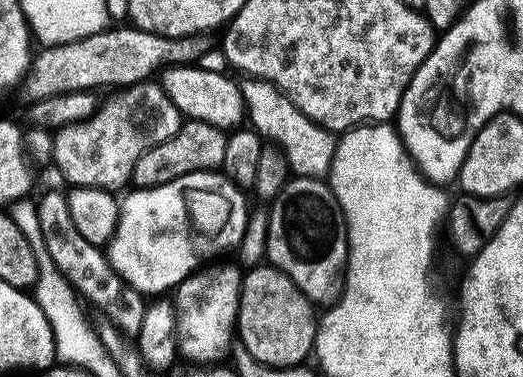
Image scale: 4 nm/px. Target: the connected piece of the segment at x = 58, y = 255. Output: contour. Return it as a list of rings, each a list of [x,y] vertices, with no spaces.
[[[48,191],[42,199],[37,199],[36,205],[44,248],[48,256],[52,256],[52,264],[56,264],[56,268],[68,280],[79,299],[86,304],[91,302],[102,313],[103,320],[110,325],[101,327],[100,330],[100,337],[106,349],[111,352],[117,351],[118,330],[127,334],[130,340],[137,339],[142,332],[142,320],[146,316],[147,303],[143,295],[133,290],[111,269],[107,255],[99,247],[93,246],[88,240],[84,240],[84,236],[80,236],[76,224],[72,224],[63,191]]]

